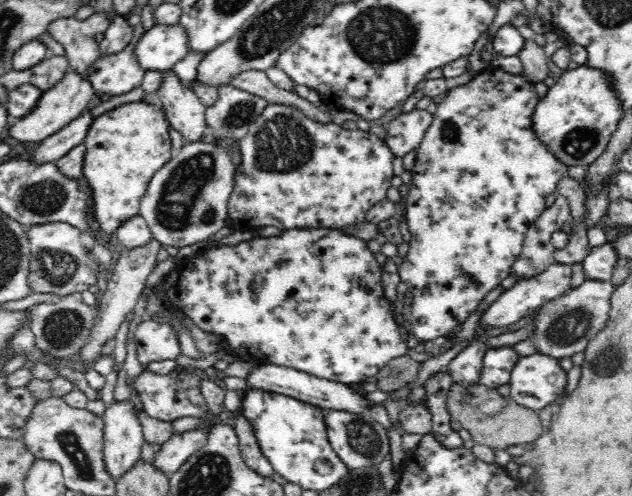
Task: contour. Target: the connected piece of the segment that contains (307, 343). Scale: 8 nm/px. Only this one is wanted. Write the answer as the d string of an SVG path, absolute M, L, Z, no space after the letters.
M306 228L281 231L277 236L257 237L253 236L248 241L240 242L234 246L222 246L210 249L200 256L194 256L184 260L181 266L176 265L171 269L164 280L154 286L146 296L153 297L157 292L162 292L165 297L166 310L169 312L181 312L189 317L202 331L220 337L223 347L241 360L246 357L252 361L261 360L264 364L277 364L285 368L296 368L301 372L317 378L345 385L363 384L366 378L375 377L389 360L404 356L408 352L408 345L403 337L403 331L394 318L393 306L385 298L382 281L382 266L375 260L375 253L367 247L367 241L350 235L343 230L332 228Z

